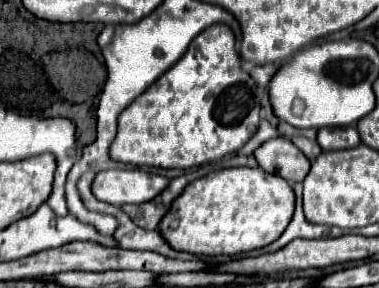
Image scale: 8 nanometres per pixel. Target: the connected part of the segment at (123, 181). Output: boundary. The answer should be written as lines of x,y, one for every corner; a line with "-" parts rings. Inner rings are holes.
107,170
93,182
93,194
109,204
143,204
169,186
169,178
143,170

